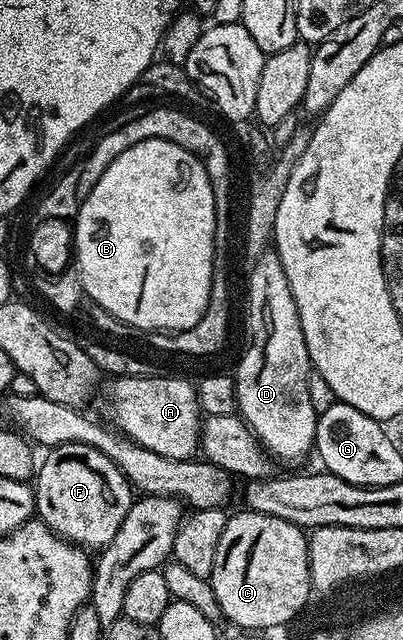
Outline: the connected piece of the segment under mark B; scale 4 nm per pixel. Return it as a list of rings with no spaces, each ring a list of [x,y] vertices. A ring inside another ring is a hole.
[[[146,140],[137,142],[137,146],[129,146],[129,150],[125,150],[125,154],[121,154],[121,158],[117,158],[117,162],[113,162],[113,166],[105,170],[105,174],[101,174],[101,182],[93,186],[93,194],[89,194],[89,198],[81,201],[78,215],[73,220],[73,260],[77,265],[86,299],[91,299],[96,309],[103,309],[132,330],[151,328],[150,330],[174,334],[197,326],[197,322],[201,322],[201,314],[205,314],[209,306],[211,297],[211,283],[215,273],[215,222],[213,186],[209,182],[209,174],[196,156],[189,154],[189,150],[164,140]]]

